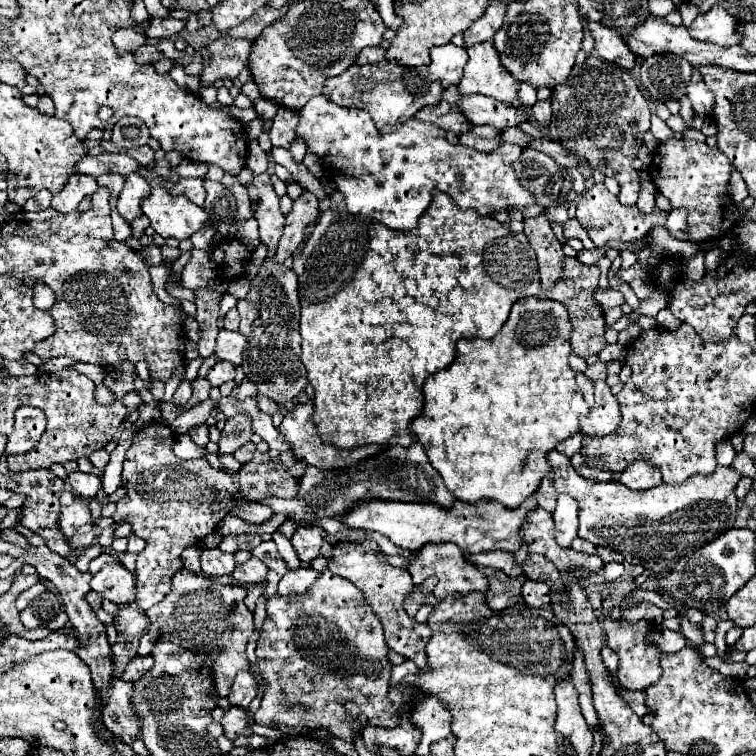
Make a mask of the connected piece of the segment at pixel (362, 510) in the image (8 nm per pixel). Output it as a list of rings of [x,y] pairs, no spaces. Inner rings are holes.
[[[536,495],[528,497],[520,507],[506,509],[500,507],[500,503],[482,499],[474,505],[456,501],[450,509],[438,507],[436,503],[392,503],[392,501],[364,501],[352,509],[348,517],[342,521],[356,529],[368,529],[378,531],[386,535],[392,543],[396,543],[402,549],[418,551],[424,543],[456,543],[466,553],[482,553],[492,549],[506,549],[506,551],[518,551],[524,545],[524,539],[520,539],[520,527],[524,525],[524,519],[528,513],[536,511]]]

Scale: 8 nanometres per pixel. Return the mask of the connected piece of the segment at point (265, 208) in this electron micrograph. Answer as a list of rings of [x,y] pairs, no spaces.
[[[254,175],[254,183],[248,187],[248,195],[252,201],[254,219],[260,227],[260,241],[264,241],[268,247],[278,247],[284,215],[280,211],[280,197],[270,183],[270,175]]]

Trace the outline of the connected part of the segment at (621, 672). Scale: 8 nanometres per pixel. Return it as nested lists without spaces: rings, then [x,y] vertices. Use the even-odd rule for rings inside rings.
[[[610,615],[604,617],[604,631],[606,631],[606,643],[608,647],[618,655],[618,679],[620,683],[630,691],[644,691],[652,683],[656,683],[662,675],[660,667],[660,649],[656,643],[648,641],[650,631],[654,629],[652,621],[640,619],[640,621],[626,621],[626,619],[612,619]]]

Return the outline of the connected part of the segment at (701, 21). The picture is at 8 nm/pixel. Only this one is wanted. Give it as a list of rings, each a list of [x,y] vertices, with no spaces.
[[[716,5],[708,13],[700,13],[692,25],[688,27],[688,33],[698,41],[708,41],[716,45],[736,45],[736,23],[738,19],[728,15],[724,7]]]

